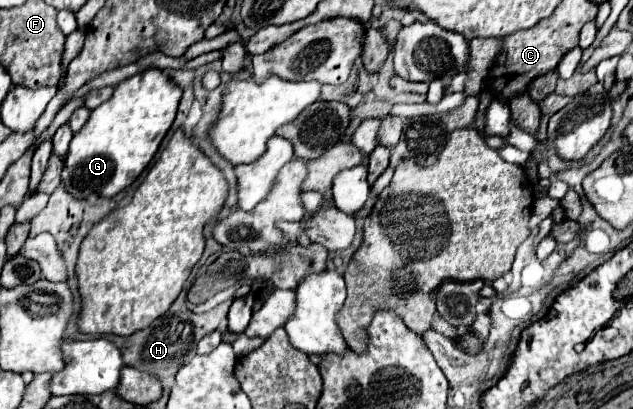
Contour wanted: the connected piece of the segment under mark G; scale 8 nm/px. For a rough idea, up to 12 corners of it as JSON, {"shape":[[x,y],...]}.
{"shape":[[158,68],[114,86],[70,142],[76,198],[150,164],[182,88]]}

